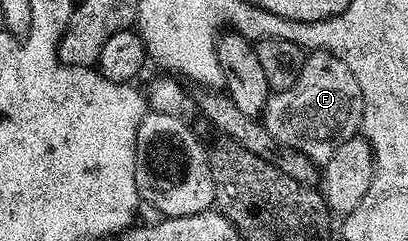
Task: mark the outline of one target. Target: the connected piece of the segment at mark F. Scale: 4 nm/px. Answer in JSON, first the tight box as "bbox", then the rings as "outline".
{"bbox":[262,49,363,163],"outline":[[[317,49],[305,56],[302,75],[294,87],[269,96],[262,110],[262,124],[277,145],[323,163],[332,158],[338,146],[360,133],[363,106],[362,91],[358,79],[350,75],[350,67],[325,49]]]}

